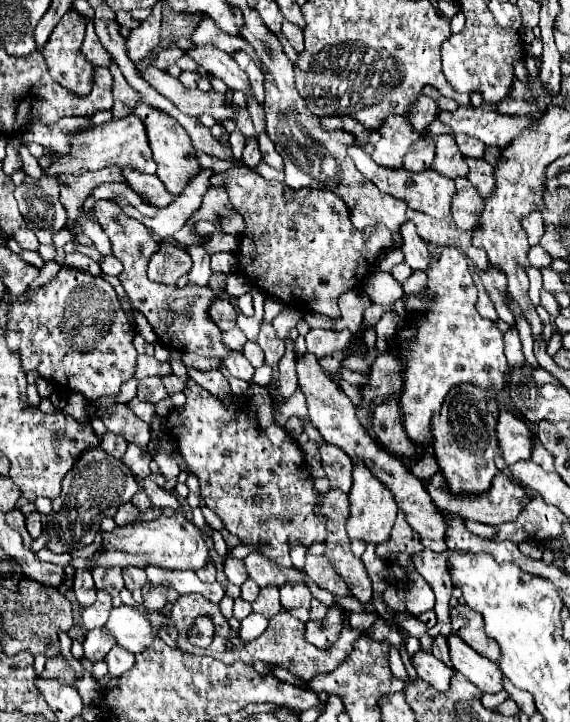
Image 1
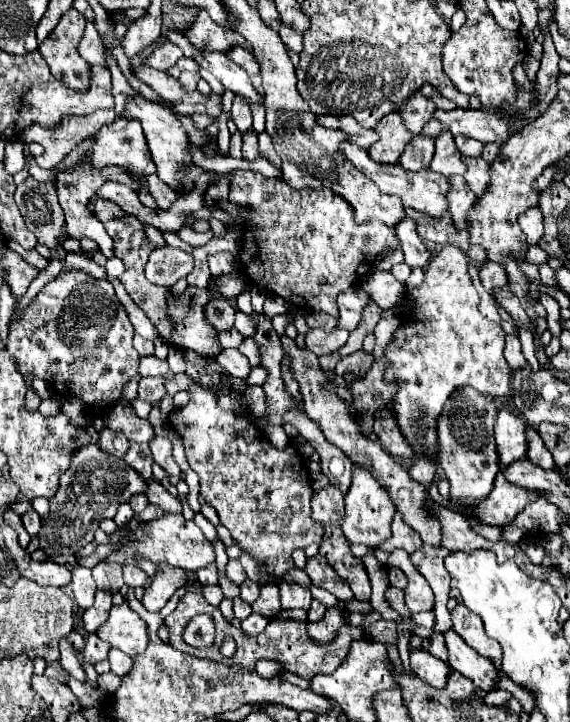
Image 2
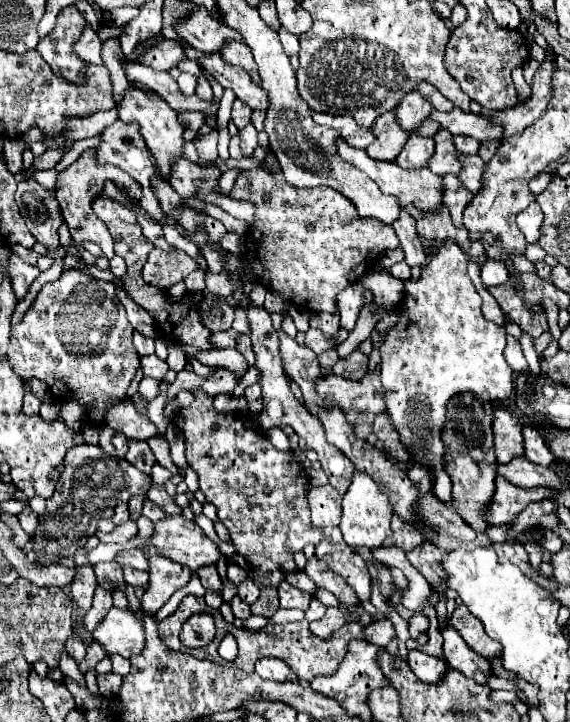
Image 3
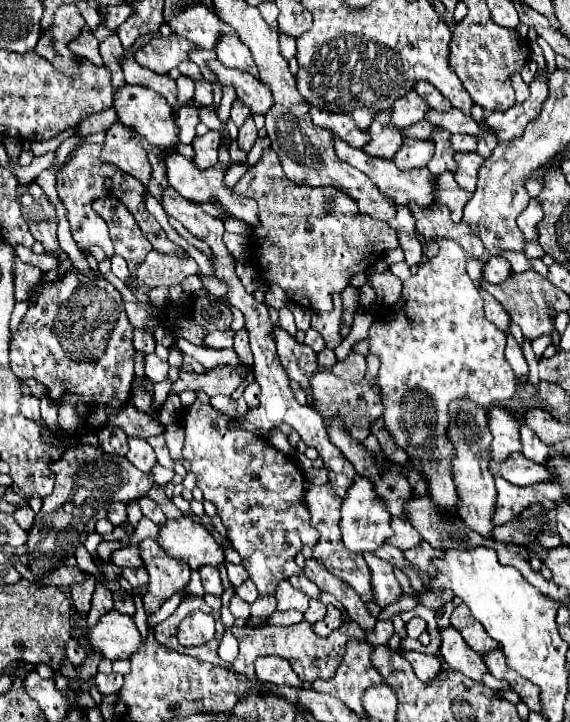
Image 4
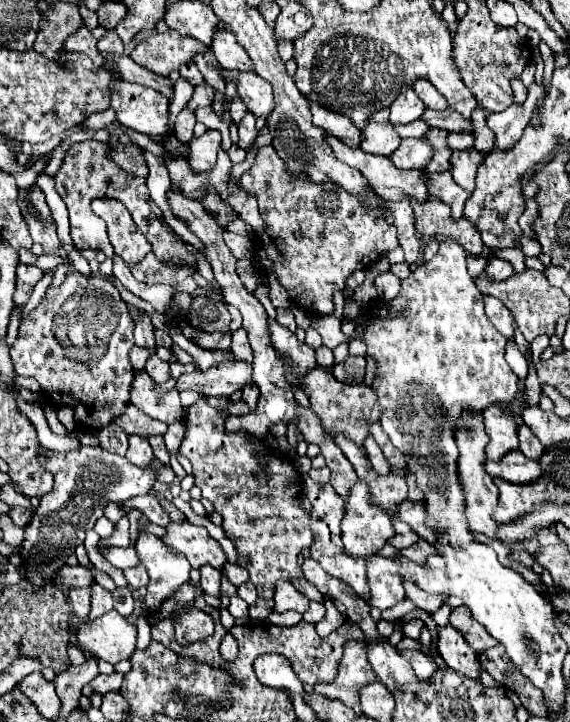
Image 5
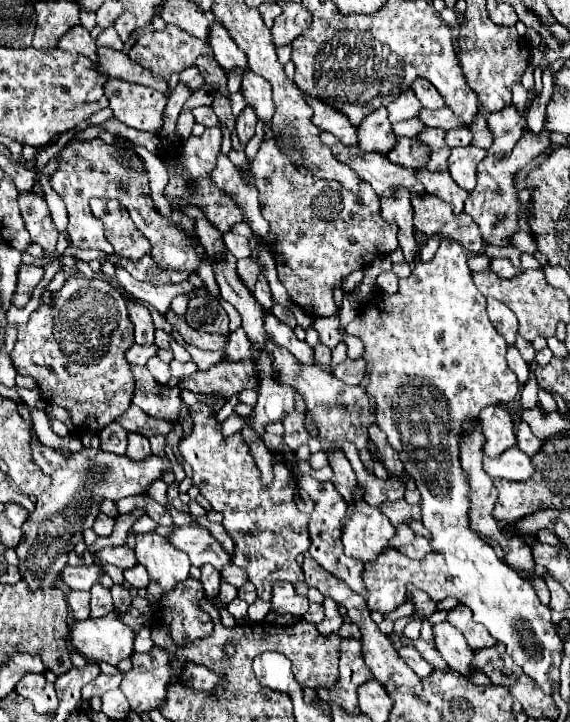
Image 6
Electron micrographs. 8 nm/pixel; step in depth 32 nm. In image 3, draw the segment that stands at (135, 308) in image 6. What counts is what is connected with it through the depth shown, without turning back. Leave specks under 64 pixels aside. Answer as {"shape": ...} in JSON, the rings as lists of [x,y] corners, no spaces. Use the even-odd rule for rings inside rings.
{"shape":[[[134,334],[134,348],[136,348],[136,352],[140,354],[140,356],[144,356],[144,354],[154,354],[154,340],[150,340],[150,338],[144,338],[142,334]]]}

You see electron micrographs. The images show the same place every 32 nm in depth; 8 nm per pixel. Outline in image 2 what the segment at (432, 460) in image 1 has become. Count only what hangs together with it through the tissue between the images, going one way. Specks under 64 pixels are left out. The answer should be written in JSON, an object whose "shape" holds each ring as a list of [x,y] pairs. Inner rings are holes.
{"shape":[[[418,460],[410,468],[410,476],[414,476],[414,480],[418,480],[420,484],[424,484],[426,488],[430,488],[434,474],[436,474],[436,466],[434,466],[432,460]]]}

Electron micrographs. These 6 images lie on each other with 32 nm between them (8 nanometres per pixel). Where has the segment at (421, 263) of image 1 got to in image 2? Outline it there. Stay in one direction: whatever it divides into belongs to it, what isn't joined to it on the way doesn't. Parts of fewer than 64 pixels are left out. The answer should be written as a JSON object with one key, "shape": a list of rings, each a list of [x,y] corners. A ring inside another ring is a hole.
{"shape":[[[404,218],[398,226],[396,226],[396,236],[400,238],[400,248],[404,252],[404,262],[410,268],[426,268],[426,264],[430,262],[430,252],[424,246],[422,238],[416,232],[416,224],[410,218]]]}

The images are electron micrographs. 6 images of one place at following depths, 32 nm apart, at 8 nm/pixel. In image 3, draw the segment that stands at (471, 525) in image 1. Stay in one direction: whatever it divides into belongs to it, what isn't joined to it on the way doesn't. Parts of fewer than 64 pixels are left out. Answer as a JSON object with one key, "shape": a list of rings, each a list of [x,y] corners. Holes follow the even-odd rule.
{"shape":[[[506,524],[506,526],[490,526],[490,528],[486,528],[486,536],[496,544],[496,542],[504,542],[506,540],[506,528],[510,528],[510,524]]]}

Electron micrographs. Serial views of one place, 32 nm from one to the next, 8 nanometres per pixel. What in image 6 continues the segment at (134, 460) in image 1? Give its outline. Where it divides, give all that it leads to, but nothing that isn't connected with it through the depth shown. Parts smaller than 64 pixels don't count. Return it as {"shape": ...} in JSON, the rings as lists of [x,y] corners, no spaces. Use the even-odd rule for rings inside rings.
{"shape":[[[128,434],[128,452],[126,456],[130,460],[146,460],[152,456],[152,450],[150,450],[150,442],[146,436],[138,436],[138,434]]]}

